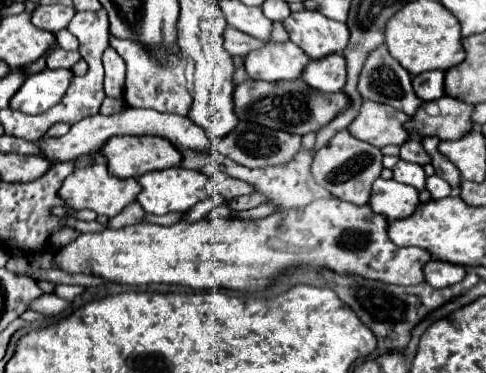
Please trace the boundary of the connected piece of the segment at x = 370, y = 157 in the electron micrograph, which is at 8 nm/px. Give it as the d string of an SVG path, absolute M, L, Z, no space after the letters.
M341 130L329 140L329 146L315 152L311 172L313 172L313 178L317 180L317 184L323 186L325 190L329 190L335 198L363 206L369 200L371 184L379 178L379 174L383 170L381 160L383 160L383 154L377 146L357 140L347 130Z

